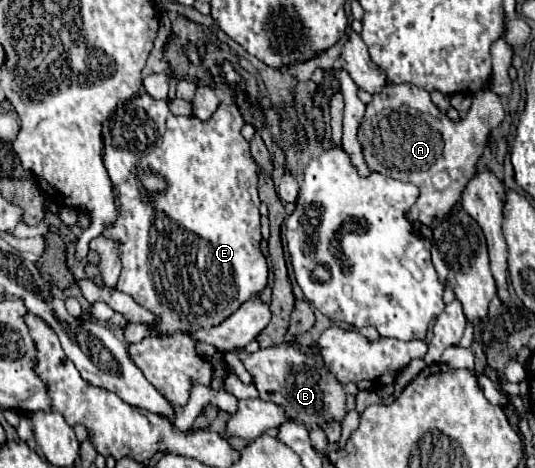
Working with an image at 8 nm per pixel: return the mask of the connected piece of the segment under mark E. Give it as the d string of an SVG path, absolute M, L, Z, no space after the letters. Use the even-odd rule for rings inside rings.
M143 95L133 99L133 111L129 105L129 111L121 119L121 141L115 147L105 145L103 151L103 161L119 203L119 219L103 235L121 243L123 271L117 289L159 315L161 323L155 329L171 333L171 337L145 337L141 343L129 347L129 355L165 399L183 407L189 399L191 385L209 385L213 373L213 367L195 353L195 339L187 331L221 323L267 285L269 267L259 249L261 201L257 197L257 165L251 159L249 143L241 135L245 119L237 105L219 105L211 119L203 123L197 117L175 117L165 101ZM147 171L157 179L153 189L147 187Z

